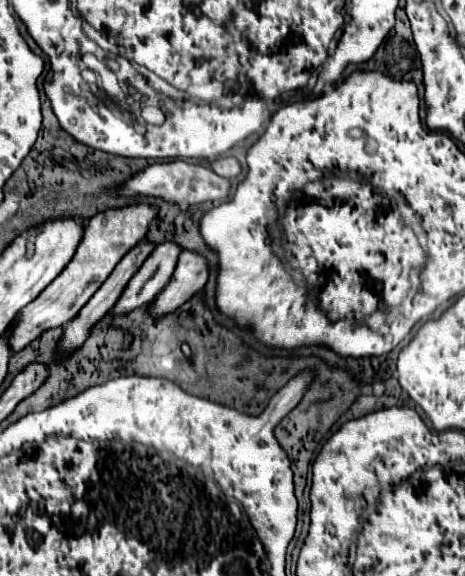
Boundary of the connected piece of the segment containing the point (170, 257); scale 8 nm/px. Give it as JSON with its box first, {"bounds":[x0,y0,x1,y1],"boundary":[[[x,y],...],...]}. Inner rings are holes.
{"bounds":[112,242,180,316],"boundary":[[[172,242],[156,246],[146,262],[140,266],[140,270],[130,278],[130,282],[124,288],[124,294],[120,294],[118,302],[112,308],[112,316],[128,314],[130,310],[136,310],[156,298],[156,294],[168,284],[176,260],[178,260],[180,248]]]}

